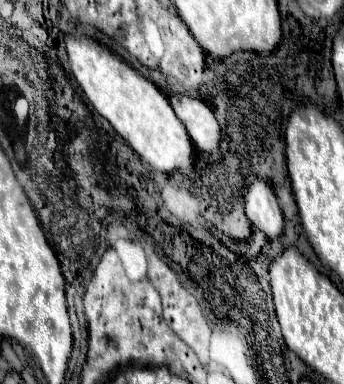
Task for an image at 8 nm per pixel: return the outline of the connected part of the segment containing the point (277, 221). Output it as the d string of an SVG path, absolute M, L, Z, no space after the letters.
M254 179L248 185L244 211L252 227L260 229L268 239L276 239L284 233L284 215L280 211L274 191L266 185L264 179Z

